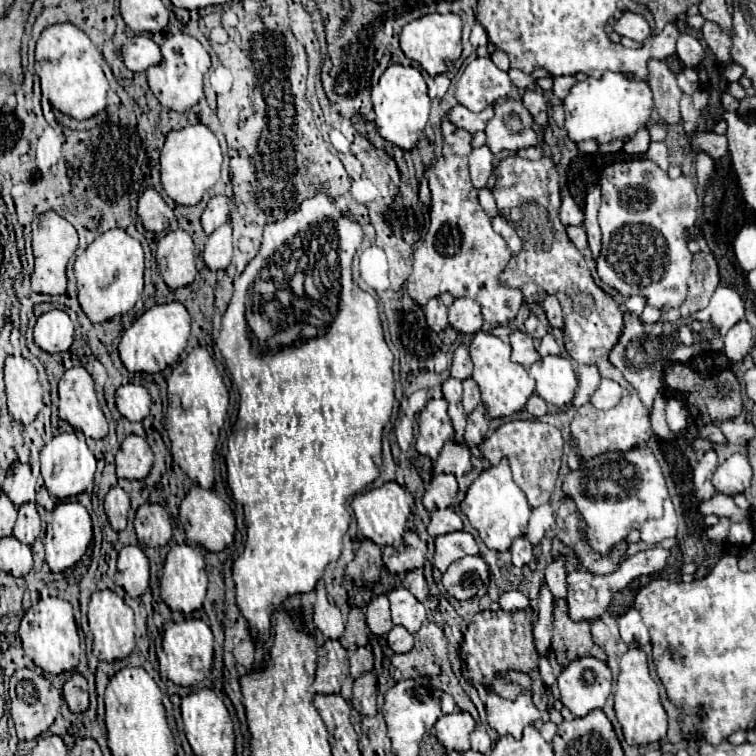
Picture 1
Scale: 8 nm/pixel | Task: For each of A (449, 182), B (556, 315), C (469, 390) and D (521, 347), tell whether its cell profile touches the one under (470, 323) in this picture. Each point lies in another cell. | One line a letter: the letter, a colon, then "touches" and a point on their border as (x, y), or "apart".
A: touches (476, 303)
B: apart
C: apart
D: apart

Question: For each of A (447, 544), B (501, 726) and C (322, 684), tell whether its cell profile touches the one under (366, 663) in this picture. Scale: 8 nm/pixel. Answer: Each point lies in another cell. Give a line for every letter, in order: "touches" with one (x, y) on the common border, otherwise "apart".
A: apart
B: apart
C: touches (348, 663)

